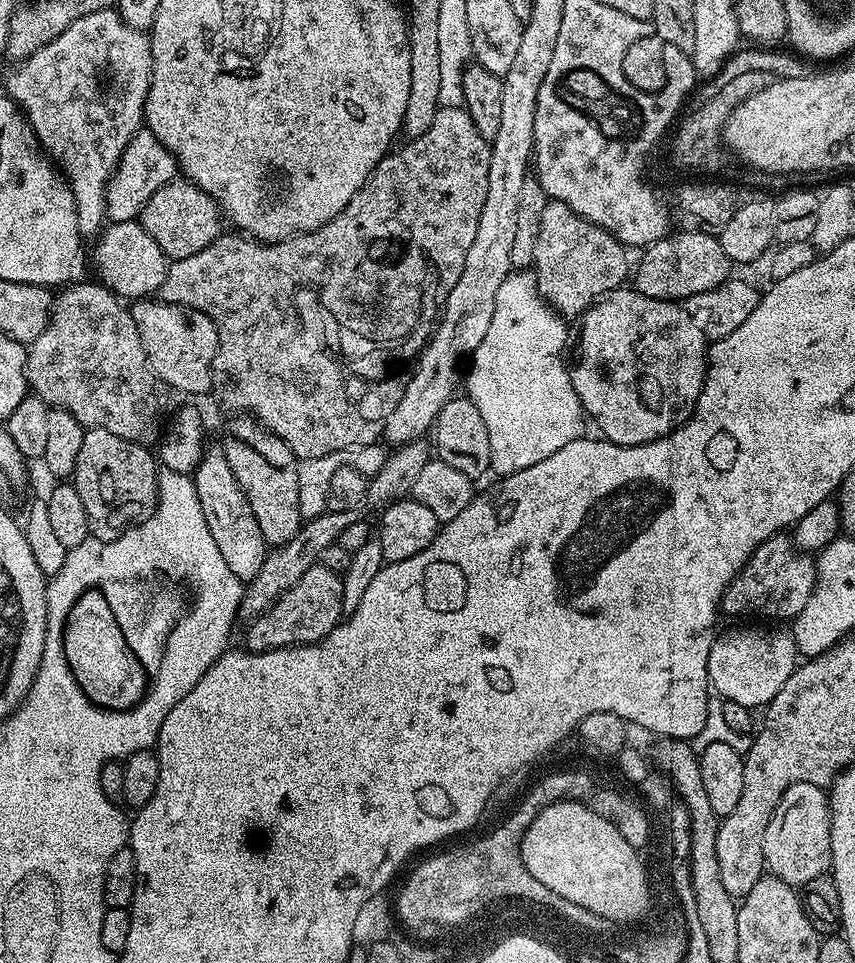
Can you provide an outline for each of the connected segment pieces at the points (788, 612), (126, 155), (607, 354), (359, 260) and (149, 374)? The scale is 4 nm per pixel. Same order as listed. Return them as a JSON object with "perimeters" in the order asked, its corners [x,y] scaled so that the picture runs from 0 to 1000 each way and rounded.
{"perimeters":[[[[903,555],[890,561],[889,566],[881,569],[878,577],[871,580],[865,593],[853,601],[851,607],[844,612],[841,630],[847,631],[851,640],[904,640],[904,645],[926,646],[938,633],[953,611],[954,583],[946,574],[936,572],[926,563],[925,556]]],[[[172,131],[165,132],[163,137],[152,143],[147,156],[143,156],[143,164],[137,170],[131,184],[126,186],[126,196],[124,197],[124,224],[130,232],[147,231],[149,228],[159,228],[168,212],[180,201],[180,197],[189,197],[194,189],[207,186],[208,171],[206,166],[180,143],[180,139]]],[[[726,297],[703,307],[677,336],[678,375],[668,383],[669,400],[687,435],[702,443],[705,456],[727,463],[760,461],[807,435],[823,403],[826,351],[799,318],[785,312],[760,309],[739,297]]],[[[516,110],[512,118],[508,120],[506,130],[503,131],[503,135],[498,135],[497,139],[485,141],[478,144],[477,148],[473,154],[457,157],[454,161],[449,162],[448,165],[440,170],[439,177],[435,178],[434,182],[430,183],[429,189],[427,189],[414,201],[414,206],[409,208],[400,216],[398,222],[392,223],[379,236],[374,236],[370,240],[363,240],[357,244],[349,244],[337,246],[333,249],[324,249],[322,251],[310,251],[308,249],[301,249],[289,243],[271,243],[276,245],[267,245],[267,243],[258,244],[257,248],[253,249],[246,255],[241,255],[236,260],[232,260],[232,264],[222,264],[222,268],[213,268],[212,270],[202,270],[196,275],[196,283],[194,285],[194,293],[189,293],[187,302],[185,304],[186,310],[192,312],[195,316],[216,316],[219,320],[226,320],[232,322],[236,326],[241,326],[250,334],[250,339],[255,343],[255,351],[257,352],[257,359],[255,362],[255,386],[262,389],[262,396],[254,398],[250,403],[251,410],[257,410],[257,415],[268,424],[268,429],[281,430],[285,429],[291,432],[299,433],[309,443],[316,445],[322,453],[330,455],[330,459],[335,459],[335,463],[342,465],[342,470],[345,471],[351,478],[361,478],[367,476],[365,471],[365,444],[370,444],[370,436],[374,436],[374,440],[379,440],[379,436],[384,436],[384,432],[370,432],[370,428],[377,428],[374,426],[374,420],[370,415],[370,407],[365,407],[365,403],[360,405],[360,370],[372,370],[372,354],[370,348],[365,346],[365,332],[372,334],[395,334],[398,336],[398,320],[402,324],[402,320],[407,320],[407,316],[430,316],[430,307],[435,307],[435,303],[440,303],[440,299],[505,299],[505,303],[516,303],[522,305],[526,300],[530,299],[531,293],[536,293],[536,285],[540,285],[540,276],[545,276],[545,260],[550,260],[550,255],[554,252],[556,240],[559,239],[559,227],[564,220],[565,211],[568,210],[568,196],[570,196],[570,182],[572,181],[573,170],[573,154],[574,148],[564,143],[564,139],[560,138],[558,131],[554,129],[554,125],[550,123],[549,118],[544,113],[539,111],[519,111]]],[[[81,294],[64,304],[61,329],[56,331],[54,343],[49,343],[32,362],[33,380],[28,383],[28,390],[34,404],[61,424],[87,430],[99,445],[129,447],[129,451],[138,451],[138,455],[147,455],[158,461],[181,462],[189,453],[187,439],[192,436],[194,403],[173,379],[171,363],[166,363],[166,351],[161,351],[161,339],[157,339],[153,323],[143,315],[142,308],[120,295],[89,294]]]]}

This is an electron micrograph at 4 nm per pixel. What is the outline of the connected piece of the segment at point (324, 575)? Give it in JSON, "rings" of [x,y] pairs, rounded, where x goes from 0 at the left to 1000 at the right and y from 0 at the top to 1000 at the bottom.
{"rings":[[[373,584],[335,617],[330,617],[323,626],[306,640],[299,641],[289,649],[290,657],[285,665],[291,677],[315,677],[326,673],[346,673],[350,669],[372,669],[380,665],[399,647],[401,604],[399,597],[382,591]]]}

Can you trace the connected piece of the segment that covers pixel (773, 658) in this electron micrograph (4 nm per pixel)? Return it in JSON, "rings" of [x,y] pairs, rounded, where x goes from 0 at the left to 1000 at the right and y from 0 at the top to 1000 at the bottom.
{"rings":[[[903,651],[908,652],[856,652],[834,664],[833,673],[826,679],[826,706],[843,728],[863,729],[863,733],[889,737],[908,724],[915,712],[919,712],[919,704],[924,704],[933,692],[930,663],[925,655],[917,653],[916,656],[912,653],[916,651]]]}

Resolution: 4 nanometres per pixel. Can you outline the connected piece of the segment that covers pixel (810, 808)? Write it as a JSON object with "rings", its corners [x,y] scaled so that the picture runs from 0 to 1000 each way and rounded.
{"rings":[[[933,812],[918,820],[896,858],[896,870],[891,870],[891,887],[895,902],[920,918],[938,920],[952,912],[965,909],[973,899],[968,822],[947,812]]]}

